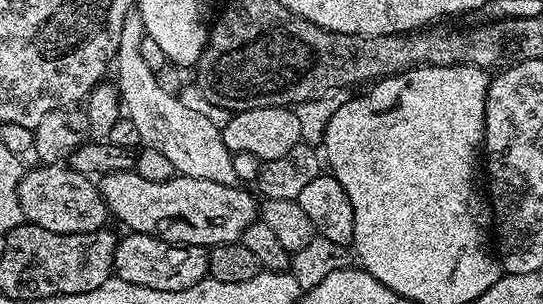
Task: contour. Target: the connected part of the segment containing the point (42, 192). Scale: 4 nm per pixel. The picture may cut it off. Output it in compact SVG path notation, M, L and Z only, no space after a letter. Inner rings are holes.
M36 165L33 171L32 168L25 170L16 192L25 220L42 229L50 229L50 233L73 235L99 231L107 224L104 222L110 219L99 186L89 176L67 165Z

